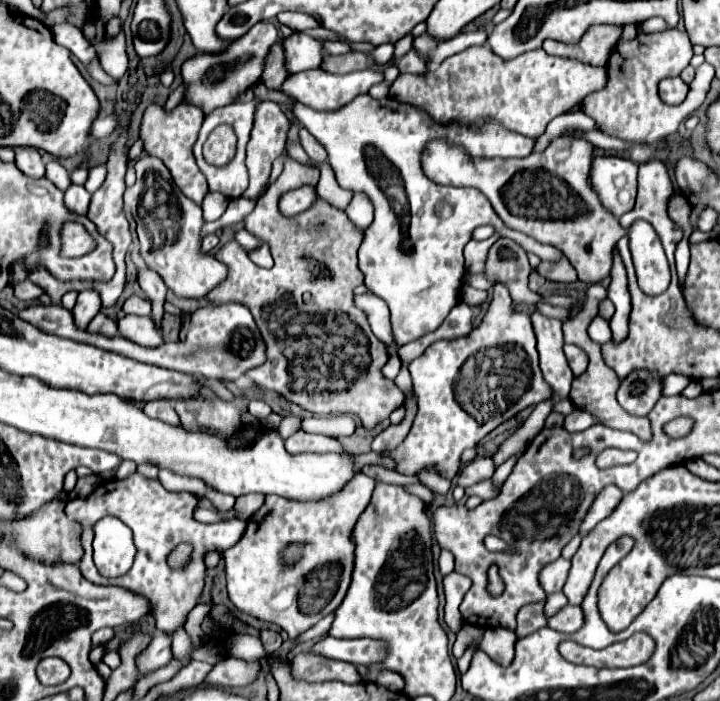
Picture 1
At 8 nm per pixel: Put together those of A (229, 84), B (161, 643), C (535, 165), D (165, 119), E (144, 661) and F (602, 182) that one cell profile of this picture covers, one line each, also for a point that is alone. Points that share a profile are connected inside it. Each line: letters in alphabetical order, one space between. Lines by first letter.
A
B E
C
D
F

